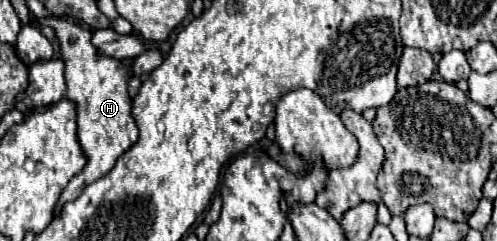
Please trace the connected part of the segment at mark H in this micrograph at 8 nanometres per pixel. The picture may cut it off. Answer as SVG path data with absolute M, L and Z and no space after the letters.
M35 18L29 24L37 22L43 26L53 26L61 42L61 58L65 60L65 82L67 82L65 98L75 102L77 138L87 158L85 168L71 178L71 182L61 194L55 206L55 214L59 214L59 210L63 210L63 204L75 200L87 184L105 176L115 166L115 160L137 142L139 130L131 116L131 98L127 94L127 68L121 64L121 60L101 56L91 44L89 30L83 30L59 18L41 18L41 20Z

